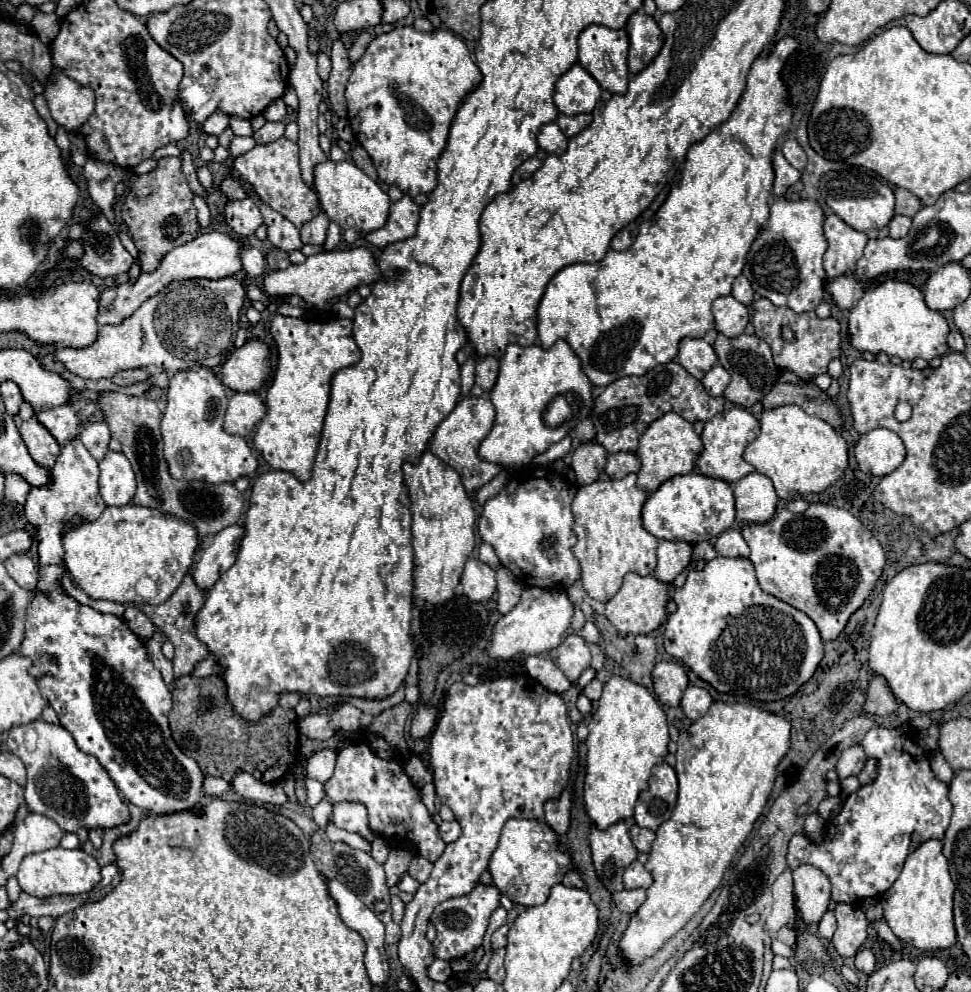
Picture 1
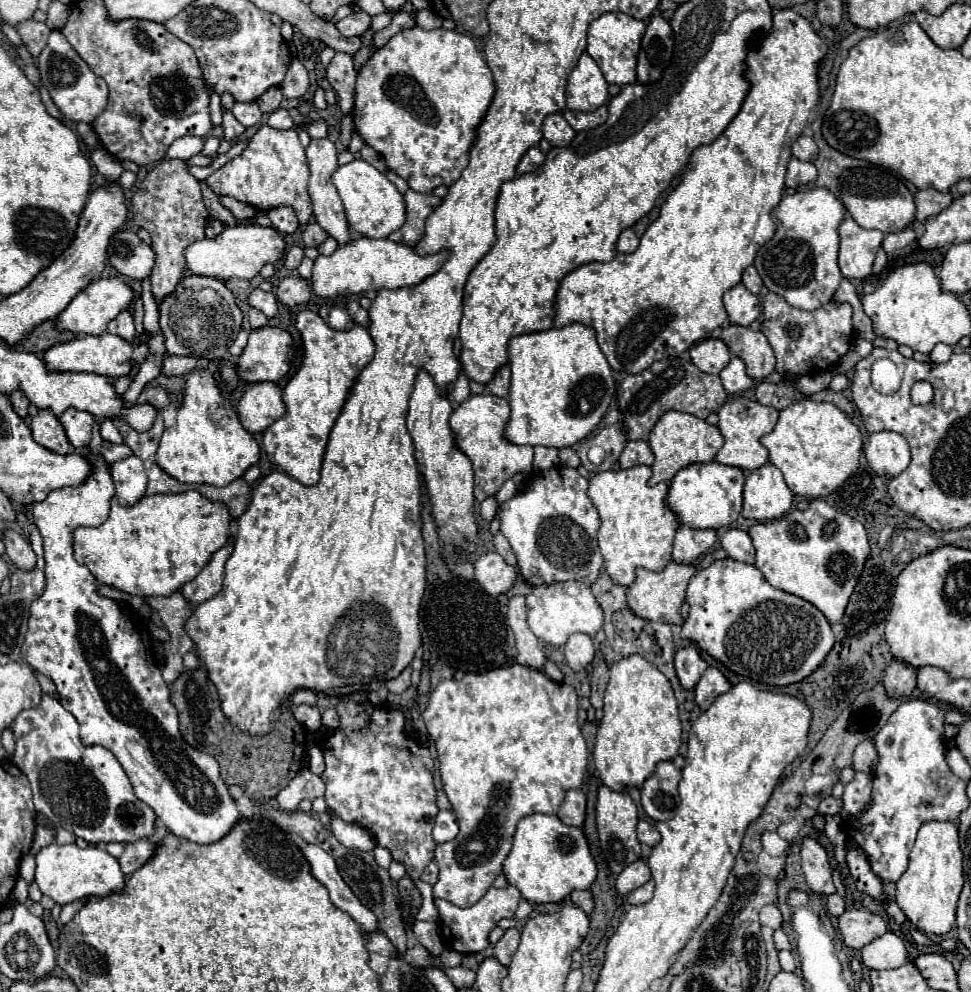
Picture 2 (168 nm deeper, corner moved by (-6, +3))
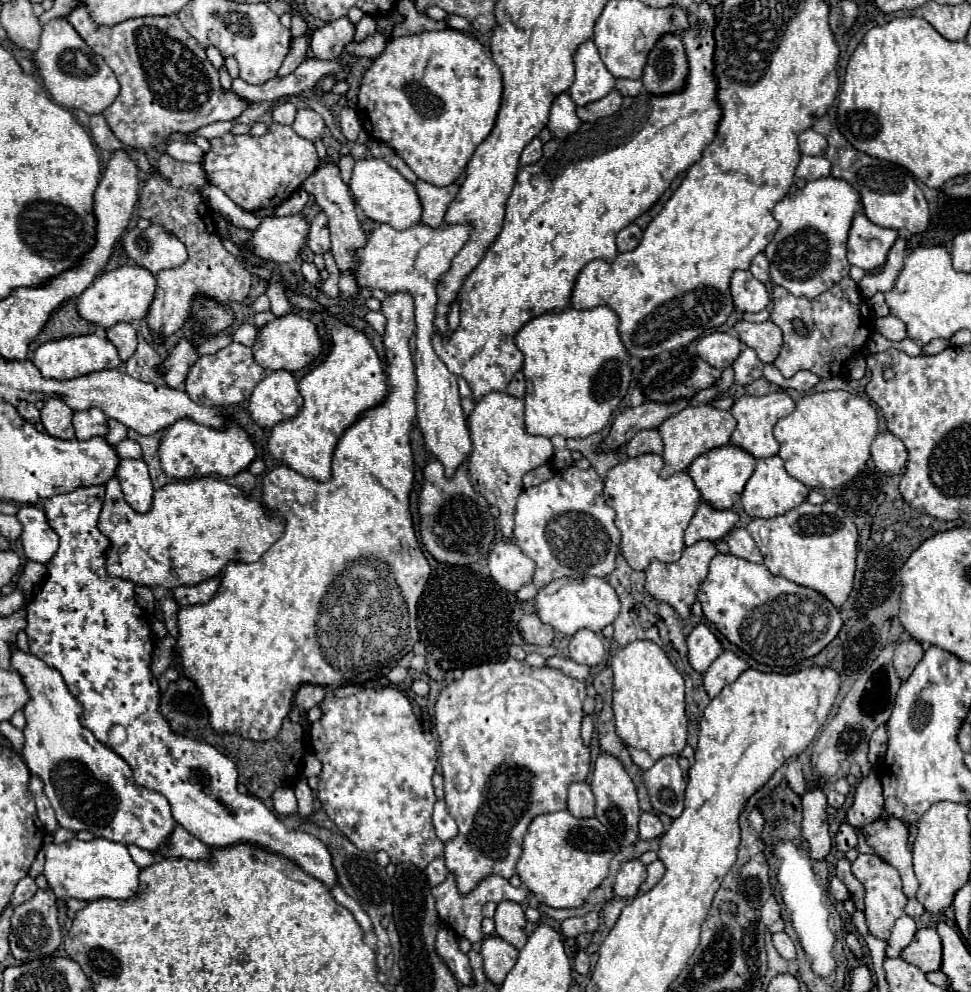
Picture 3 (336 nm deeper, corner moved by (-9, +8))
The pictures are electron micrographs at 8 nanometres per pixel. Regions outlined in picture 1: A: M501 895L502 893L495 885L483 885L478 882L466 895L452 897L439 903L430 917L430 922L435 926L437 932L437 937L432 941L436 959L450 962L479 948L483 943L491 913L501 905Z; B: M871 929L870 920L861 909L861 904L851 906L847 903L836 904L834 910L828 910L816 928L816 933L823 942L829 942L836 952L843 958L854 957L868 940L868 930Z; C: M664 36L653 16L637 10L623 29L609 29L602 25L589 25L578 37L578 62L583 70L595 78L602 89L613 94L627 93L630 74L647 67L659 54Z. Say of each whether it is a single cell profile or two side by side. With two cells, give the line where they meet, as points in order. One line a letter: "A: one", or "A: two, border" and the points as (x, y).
A: one
B: two, border (834, 910), (835, 930), (829, 941)
C: two, border (624, 27), (628, 39), (626, 60), (630, 73)

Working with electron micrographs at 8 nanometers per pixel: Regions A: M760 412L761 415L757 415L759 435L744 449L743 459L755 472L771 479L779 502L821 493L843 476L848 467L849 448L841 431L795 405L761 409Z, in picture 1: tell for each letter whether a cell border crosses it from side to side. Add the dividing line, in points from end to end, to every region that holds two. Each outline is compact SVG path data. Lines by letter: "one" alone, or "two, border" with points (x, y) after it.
A: one

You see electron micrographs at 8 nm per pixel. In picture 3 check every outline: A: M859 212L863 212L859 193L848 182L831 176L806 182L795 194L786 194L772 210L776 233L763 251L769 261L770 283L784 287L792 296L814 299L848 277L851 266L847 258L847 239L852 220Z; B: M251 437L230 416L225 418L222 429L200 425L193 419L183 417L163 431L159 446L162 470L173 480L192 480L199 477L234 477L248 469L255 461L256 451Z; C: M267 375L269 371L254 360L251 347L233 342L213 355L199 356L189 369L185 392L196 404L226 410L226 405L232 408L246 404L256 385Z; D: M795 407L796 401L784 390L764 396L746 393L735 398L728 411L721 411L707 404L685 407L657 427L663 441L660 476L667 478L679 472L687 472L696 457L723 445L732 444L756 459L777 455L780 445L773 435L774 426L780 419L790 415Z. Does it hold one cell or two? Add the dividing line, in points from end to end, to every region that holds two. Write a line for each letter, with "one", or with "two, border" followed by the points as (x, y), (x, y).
A: one
B: one
C: one
D: two, border (729, 410), (736, 423), (730, 435), (729, 443)

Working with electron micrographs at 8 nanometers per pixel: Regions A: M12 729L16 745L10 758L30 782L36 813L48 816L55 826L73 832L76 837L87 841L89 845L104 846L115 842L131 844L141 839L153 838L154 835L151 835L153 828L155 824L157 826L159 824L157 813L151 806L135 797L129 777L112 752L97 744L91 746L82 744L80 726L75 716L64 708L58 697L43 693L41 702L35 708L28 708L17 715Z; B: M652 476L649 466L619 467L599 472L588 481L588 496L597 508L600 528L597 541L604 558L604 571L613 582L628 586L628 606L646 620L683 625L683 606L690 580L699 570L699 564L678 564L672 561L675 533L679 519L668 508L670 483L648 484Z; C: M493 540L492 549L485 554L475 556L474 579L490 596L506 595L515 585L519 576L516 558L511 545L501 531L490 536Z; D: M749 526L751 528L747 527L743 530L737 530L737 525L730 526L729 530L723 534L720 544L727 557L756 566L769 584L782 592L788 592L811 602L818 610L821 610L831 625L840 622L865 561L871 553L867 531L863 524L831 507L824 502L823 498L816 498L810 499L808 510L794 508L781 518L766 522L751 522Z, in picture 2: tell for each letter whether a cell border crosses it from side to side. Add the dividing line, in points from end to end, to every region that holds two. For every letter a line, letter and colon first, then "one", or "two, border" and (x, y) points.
A: one
B: two, border (671, 561), (657, 571), (640, 567), (635, 572), (634, 579), (628, 587)
C: two, border (492, 549), (504, 558), (515, 566)
D: two, border (746, 528), (754, 547), (754, 564)

